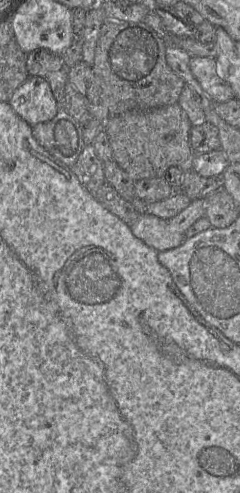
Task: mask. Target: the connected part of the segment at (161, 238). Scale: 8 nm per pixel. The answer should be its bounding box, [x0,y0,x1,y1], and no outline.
[131,214,186,251]

